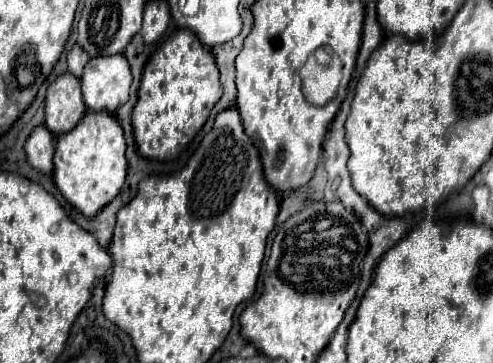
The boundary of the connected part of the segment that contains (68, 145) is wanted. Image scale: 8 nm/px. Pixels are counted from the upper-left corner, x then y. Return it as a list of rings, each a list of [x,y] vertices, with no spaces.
[[[86,112],[74,132],[56,142],[54,182],[62,196],[84,216],[96,216],[120,192],[126,178],[126,142],[116,116],[110,112]]]

